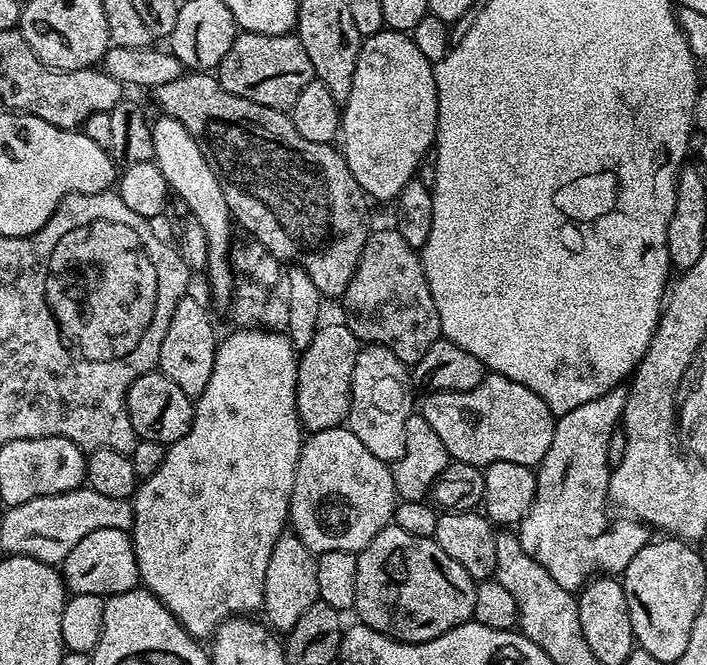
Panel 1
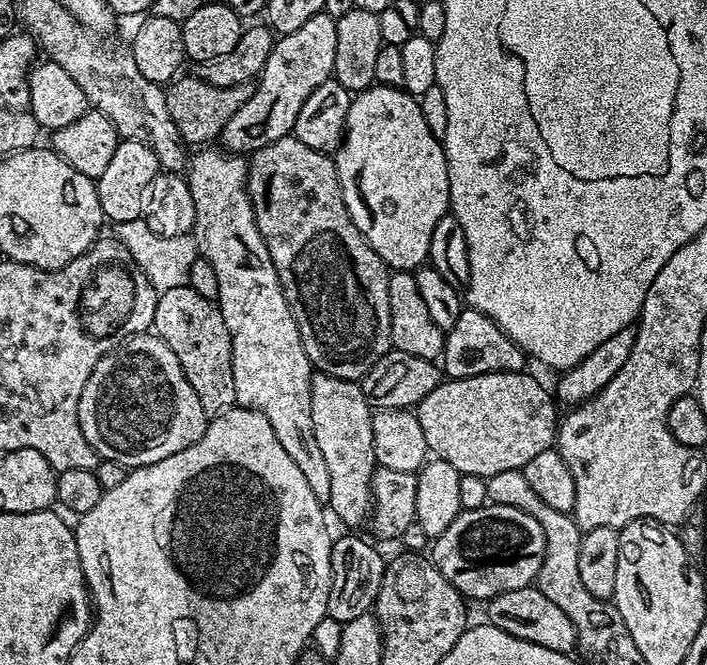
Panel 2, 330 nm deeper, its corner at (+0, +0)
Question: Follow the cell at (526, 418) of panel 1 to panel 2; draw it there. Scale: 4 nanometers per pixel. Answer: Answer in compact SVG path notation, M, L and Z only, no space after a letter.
M527 371L495 372L478 374L474 378L448 378L430 390L430 394L426 394L426 398L422 398L422 402L414 409L422 425L429 453L437 460L450 462L450 466L454 466L461 476L487 478L502 474L502 470L522 470L530 458L553 447L558 440L557 401L549 389L548 393L534 377L528 375Z

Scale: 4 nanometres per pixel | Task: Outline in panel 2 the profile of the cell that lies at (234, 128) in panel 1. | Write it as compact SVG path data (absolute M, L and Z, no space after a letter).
M294 134L278 138L278 142L270 142L270 146L262 146L251 153L248 197L290 306L290 314L298 326L304 353L310 358L313 369L343 380L363 380L382 354L393 351L388 289L390 269L368 245L362 230L354 226L342 198L335 159L327 152L310 150L310 146L298 142Z

